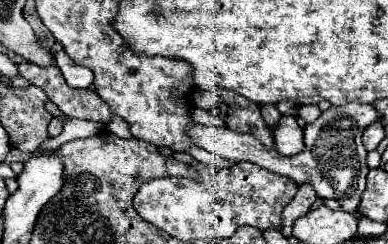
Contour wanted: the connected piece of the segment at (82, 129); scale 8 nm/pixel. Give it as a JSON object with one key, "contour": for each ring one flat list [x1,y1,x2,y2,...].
{"contour":[[73,118,65,124,63,132,51,140,47,140,39,150,57,150,61,144,65,144,67,140,73,140,73,138,87,138,98,134,104,129,102,124,95,124,93,121,81,120]]}

